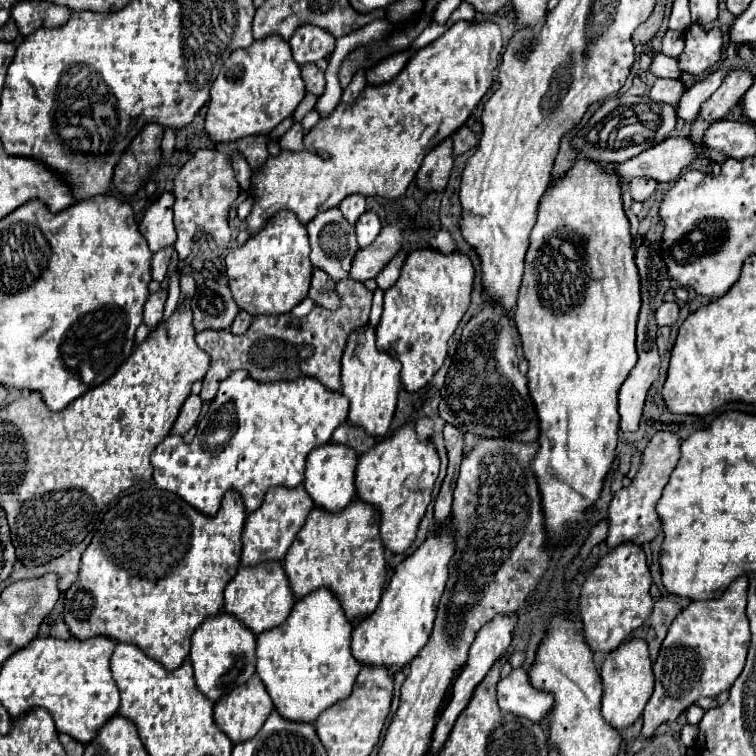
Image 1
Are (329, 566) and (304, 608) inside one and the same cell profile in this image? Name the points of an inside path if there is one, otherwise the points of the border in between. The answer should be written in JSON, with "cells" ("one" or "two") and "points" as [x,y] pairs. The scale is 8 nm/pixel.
{"cells":"two","points":[[297,599],[303,598],[317,589],[329,588],[329,591],[336,595],[341,607],[344,608],[345,615],[349,618],[349,621],[354,622]]}

